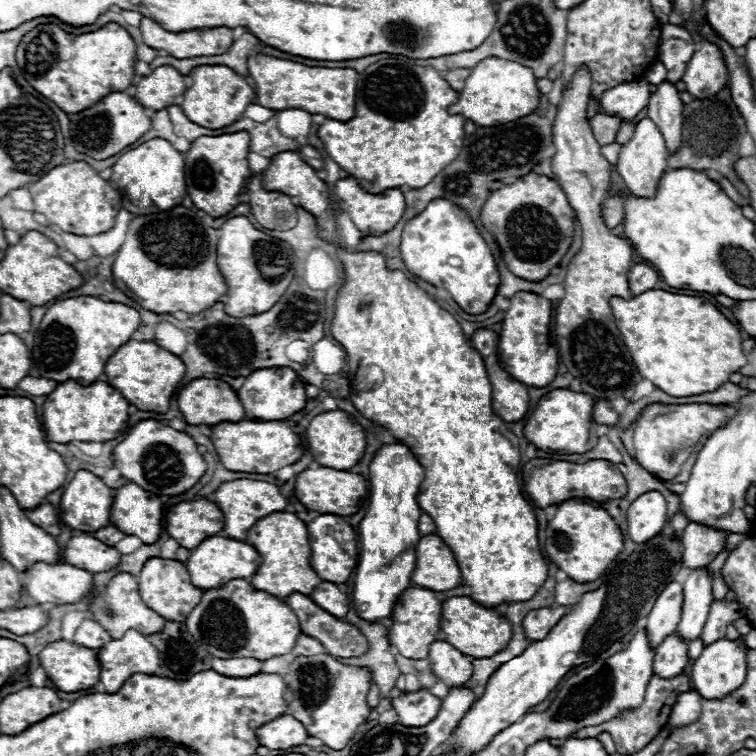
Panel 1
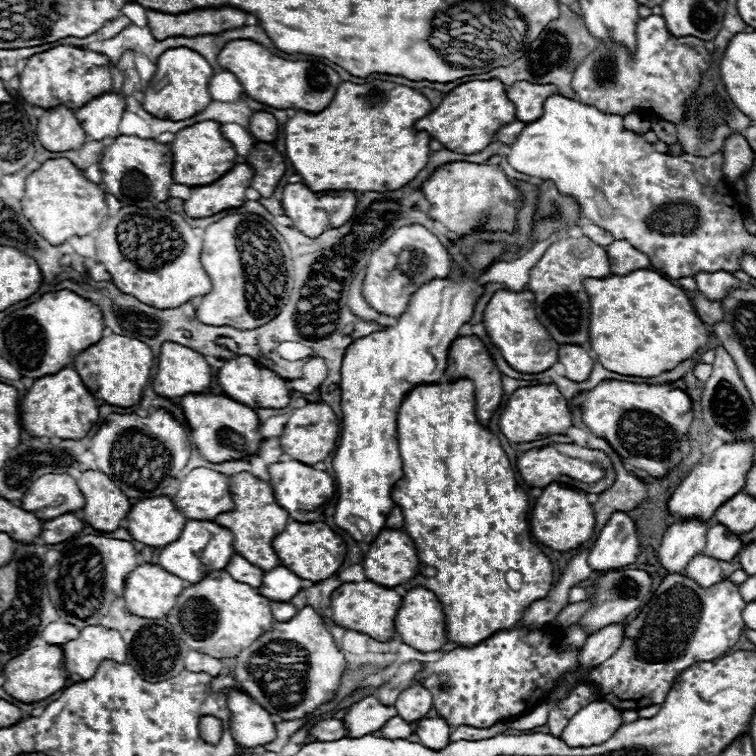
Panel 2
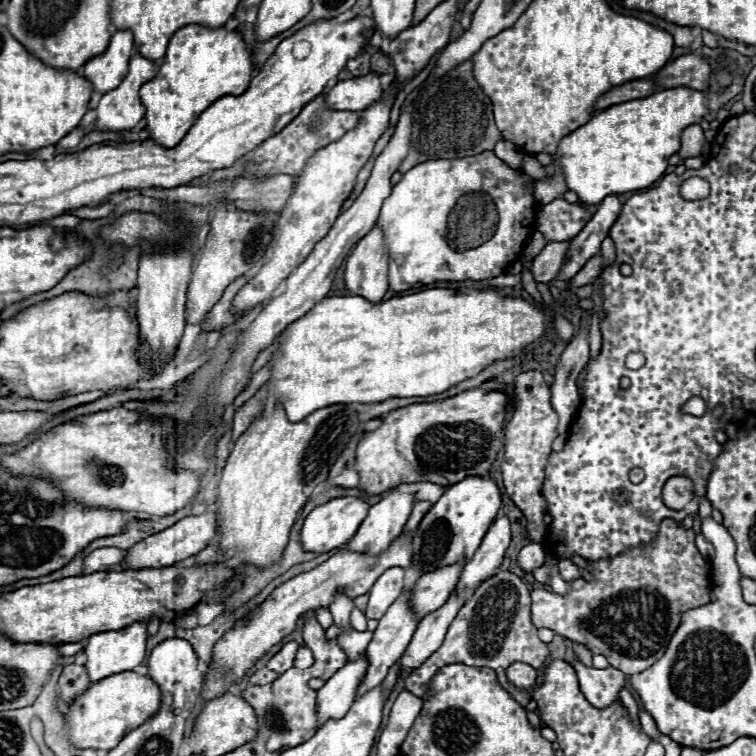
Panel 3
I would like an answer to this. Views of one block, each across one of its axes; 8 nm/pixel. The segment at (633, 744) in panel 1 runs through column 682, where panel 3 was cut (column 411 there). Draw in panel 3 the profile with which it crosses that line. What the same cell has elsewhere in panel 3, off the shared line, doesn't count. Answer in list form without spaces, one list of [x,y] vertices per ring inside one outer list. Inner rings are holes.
[[[498,572],[488,578],[474,596],[462,606],[458,616],[448,628],[444,644],[406,678],[406,690],[424,696],[432,676],[446,664],[466,664],[466,666],[490,666],[498,674],[498,682],[522,704],[526,706],[532,700],[530,690],[518,690],[508,682],[506,668],[514,662],[530,664],[532,668],[542,668],[548,662],[548,646],[538,638],[538,630],[530,620],[530,590],[524,580],[512,572]]]

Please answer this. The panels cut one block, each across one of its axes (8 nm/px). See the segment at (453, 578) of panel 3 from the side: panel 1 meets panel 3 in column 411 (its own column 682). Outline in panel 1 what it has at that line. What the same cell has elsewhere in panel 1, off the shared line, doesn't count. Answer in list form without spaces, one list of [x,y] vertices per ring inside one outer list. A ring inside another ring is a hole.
[[[670,582],[668,588],[664,588],[664,592],[660,592],[660,596],[656,598],[656,604],[646,616],[648,644],[652,644],[652,648],[660,646],[664,638],[676,630],[676,624],[682,614],[682,602],[684,594],[678,582]]]

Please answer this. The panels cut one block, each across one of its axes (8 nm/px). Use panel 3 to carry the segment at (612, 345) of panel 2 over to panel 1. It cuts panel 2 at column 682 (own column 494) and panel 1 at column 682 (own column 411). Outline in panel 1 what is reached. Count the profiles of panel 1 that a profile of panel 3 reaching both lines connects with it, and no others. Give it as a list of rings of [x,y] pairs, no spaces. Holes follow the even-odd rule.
[[[648,290],[640,296],[632,296],[630,300],[614,296],[610,300],[610,308],[638,372],[662,392],[674,398],[714,392],[728,382],[730,374],[738,372],[744,364],[748,364],[742,352],[740,328],[734,326],[720,310],[716,310],[716,306],[712,306],[704,298],[672,294],[666,290]]]

